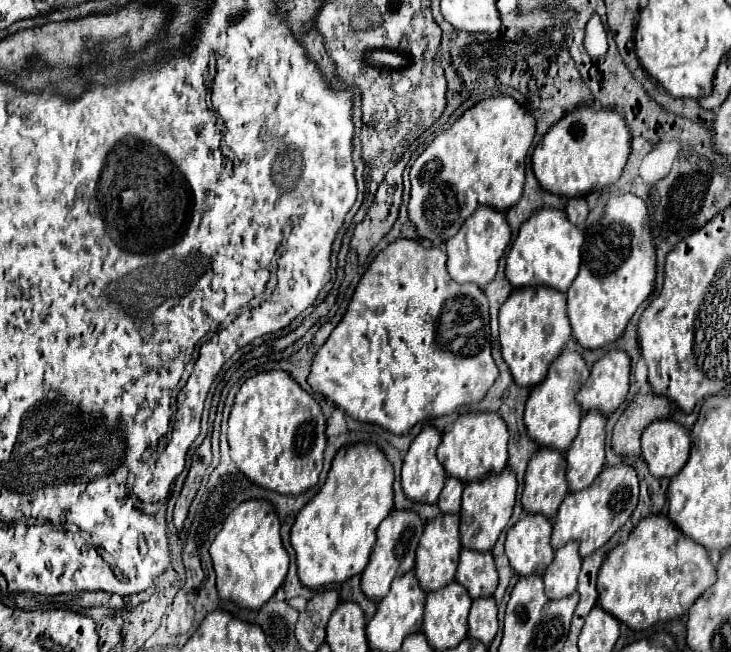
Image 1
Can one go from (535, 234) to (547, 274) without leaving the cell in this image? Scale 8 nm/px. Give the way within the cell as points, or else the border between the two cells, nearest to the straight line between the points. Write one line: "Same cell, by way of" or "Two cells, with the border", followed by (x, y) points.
Same cell, by way of (545, 274)

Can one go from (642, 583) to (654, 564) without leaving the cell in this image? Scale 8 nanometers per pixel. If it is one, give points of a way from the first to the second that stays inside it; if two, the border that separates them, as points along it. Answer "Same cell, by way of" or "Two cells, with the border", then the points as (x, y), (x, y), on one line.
Same cell, by way of (644, 574)

